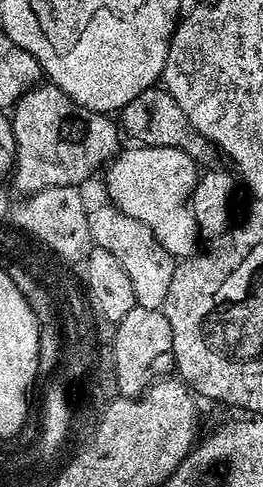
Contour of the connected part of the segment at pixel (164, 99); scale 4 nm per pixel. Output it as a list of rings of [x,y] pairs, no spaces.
[[[159,85],[151,86],[146,92],[134,96],[134,100],[130,100],[130,104],[126,104],[118,112],[118,122],[123,133],[127,137],[129,134],[130,137],[136,138],[132,140],[137,143],[146,146],[178,148],[204,168],[215,167],[219,163],[216,161],[221,161],[220,151],[210,140],[202,136],[202,132],[194,128],[194,124],[190,124],[190,120],[186,120],[186,112],[182,112],[182,108],[178,108],[178,104],[168,95],[167,90]]]

